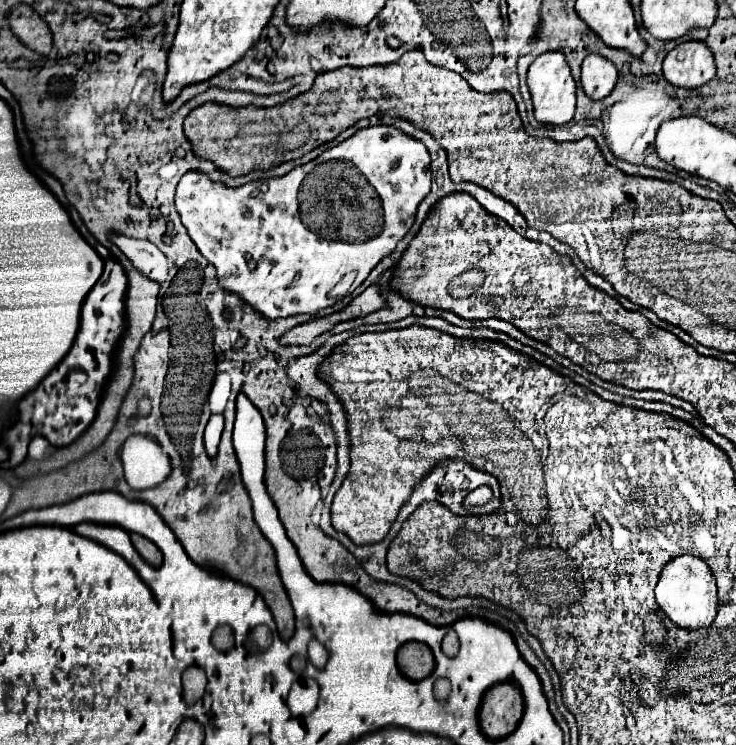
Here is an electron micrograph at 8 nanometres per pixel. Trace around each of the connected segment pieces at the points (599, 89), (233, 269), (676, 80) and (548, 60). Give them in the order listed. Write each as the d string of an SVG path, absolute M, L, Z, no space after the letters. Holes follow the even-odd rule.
M591 53L581 65L581 85L591 99L607 97L617 83L617 69L605 57Z
M377 125L357 131L353 137L323 151L317 159L277 179L259 179L229 189L213 183L203 173L185 173L177 185L175 205L199 253L215 265L219 285L239 295L267 319L279 319L297 313L313 315L323 307L335 305L337 299L331 291L347 273L361 275L363 283L371 269L411 229L417 207L429 189L431 157L427 147L395 127ZM337 195L347 199L347 223L337 223Z
M701 41L677 45L663 61L665 79L683 89L695 89L711 81L717 73L713 53Z
M559 51L543 53L539 55L527 73L527 85L531 91L531 99L535 105L535 119L539 123L551 123L551 125L565 125L573 119L575 113L575 81L571 77L569 65L565 61L565 55Z

